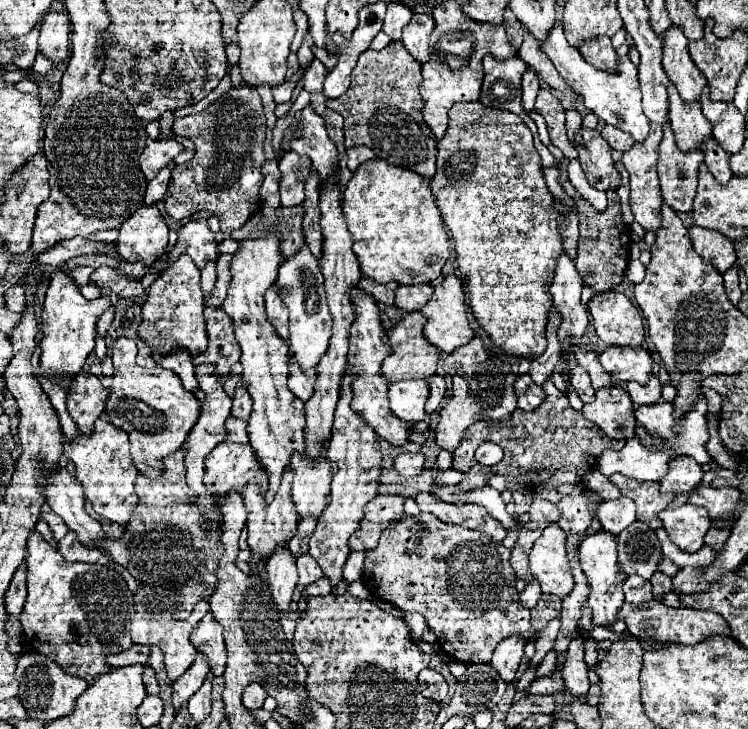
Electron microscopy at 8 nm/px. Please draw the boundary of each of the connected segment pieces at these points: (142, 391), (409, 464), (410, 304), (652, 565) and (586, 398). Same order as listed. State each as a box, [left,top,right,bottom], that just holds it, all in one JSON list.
[[106,338,200,480],[394,452,424,476],[396,284,434,312],[616,522,662,580],[570,366,596,402]]

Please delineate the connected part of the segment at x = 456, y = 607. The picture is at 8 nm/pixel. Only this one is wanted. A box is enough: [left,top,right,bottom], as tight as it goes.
[362,512,516,662]

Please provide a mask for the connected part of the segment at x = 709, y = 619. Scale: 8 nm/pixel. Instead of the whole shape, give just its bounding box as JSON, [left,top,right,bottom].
[618,600,732,644]

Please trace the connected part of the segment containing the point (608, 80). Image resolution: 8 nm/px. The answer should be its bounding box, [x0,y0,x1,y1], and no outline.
[538,26,650,142]

